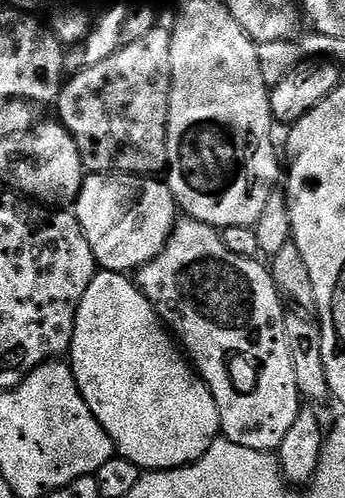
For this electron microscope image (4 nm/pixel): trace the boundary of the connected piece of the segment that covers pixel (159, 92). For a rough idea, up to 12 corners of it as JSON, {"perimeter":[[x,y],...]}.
{"perimeter":[[171,28],[59,90],[88,173],[166,173]]}

